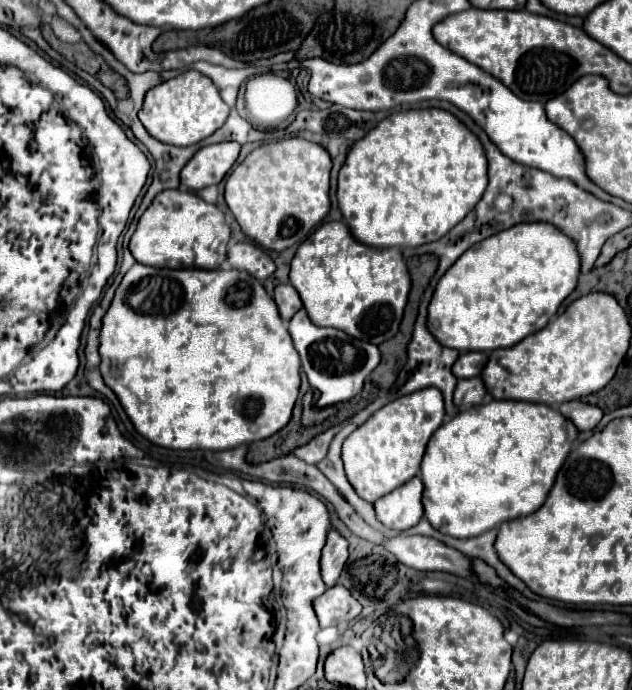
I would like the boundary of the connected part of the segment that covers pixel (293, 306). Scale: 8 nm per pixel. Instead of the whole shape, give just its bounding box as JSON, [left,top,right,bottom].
[274,284,302,322]

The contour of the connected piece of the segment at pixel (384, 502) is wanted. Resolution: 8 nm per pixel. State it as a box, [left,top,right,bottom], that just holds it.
[374,476,424,530]

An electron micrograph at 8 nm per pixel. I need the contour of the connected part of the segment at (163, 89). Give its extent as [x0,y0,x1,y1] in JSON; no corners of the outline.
[138,70,230,146]

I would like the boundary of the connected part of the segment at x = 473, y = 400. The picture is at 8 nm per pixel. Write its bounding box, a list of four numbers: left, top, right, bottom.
[454,376,486,410]

